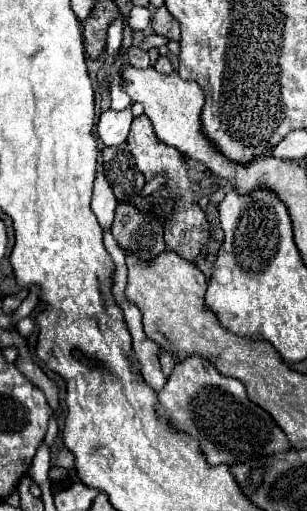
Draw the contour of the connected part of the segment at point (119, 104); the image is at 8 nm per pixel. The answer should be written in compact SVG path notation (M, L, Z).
M118 71L112 75L112 89L110 89L110 97L112 97L112 109L114 111L124 111L130 105L130 97L122 91L122 77L118 77Z

